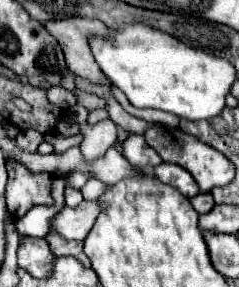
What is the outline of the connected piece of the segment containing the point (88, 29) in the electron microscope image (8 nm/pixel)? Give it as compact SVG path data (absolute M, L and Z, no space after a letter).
M67 17L67 19L57 19L57 21L45 21L41 25L59 41L65 53L69 71L93 83L107 81L99 65L95 63L89 43L87 43L89 35L103 35L103 37L109 35L109 29L101 21L87 19L87 17Z

